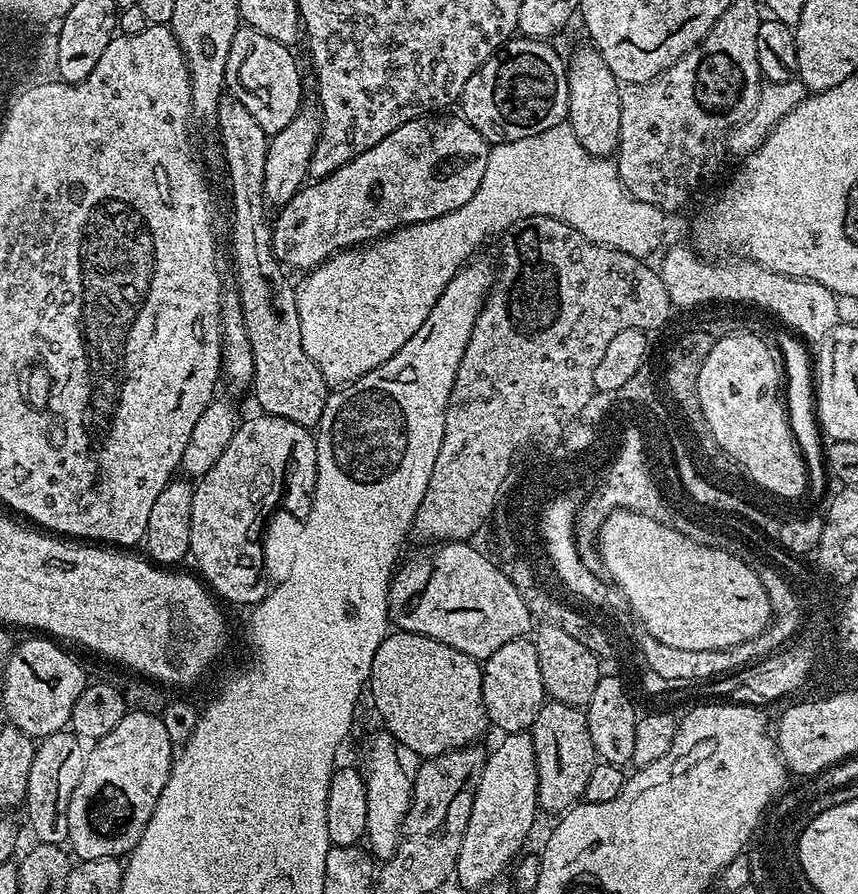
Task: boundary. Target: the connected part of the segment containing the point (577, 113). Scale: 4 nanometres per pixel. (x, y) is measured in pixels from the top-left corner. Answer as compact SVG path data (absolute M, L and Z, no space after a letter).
M591 46L580 48L566 60L568 74L568 119L566 123L574 130L574 138L592 156L611 157L620 141L622 124L621 85L610 74L610 66L602 62L598 50Z

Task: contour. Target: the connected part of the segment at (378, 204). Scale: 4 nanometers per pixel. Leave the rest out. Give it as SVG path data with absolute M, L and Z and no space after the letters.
M448 114L419 116L416 120L398 126L398 130L394 130L394 134L386 134L386 138L378 142L378 146L370 146L366 154L358 154L358 158L334 170L334 174L305 183L294 194L294 198L290 198L290 202L283 204L277 211L280 213L277 216L275 213L270 227L272 249L285 269L317 268L335 252L379 240L406 224L426 222L430 218L450 214L458 210L458 206L470 202L470 198L474 198L474 190L478 190L482 183L482 174L486 174L486 158L490 145L463 116L444 115Z

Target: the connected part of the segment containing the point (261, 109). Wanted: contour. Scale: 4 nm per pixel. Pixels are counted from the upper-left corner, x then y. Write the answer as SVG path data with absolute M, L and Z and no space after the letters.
M247 26L240 27L234 34L234 42L230 42L224 79L227 91L254 114L258 126L269 134L286 130L302 110L300 99L304 88L300 85L300 68L292 58L292 51L289 45L274 42L274 38L266 38L266 34L258 34L258 30Z

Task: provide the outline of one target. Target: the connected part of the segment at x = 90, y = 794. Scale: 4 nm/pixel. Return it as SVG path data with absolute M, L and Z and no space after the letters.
M125 711L122 722L87 749L84 769L68 807L68 839L80 860L127 857L142 838L166 782L174 745L159 715Z

